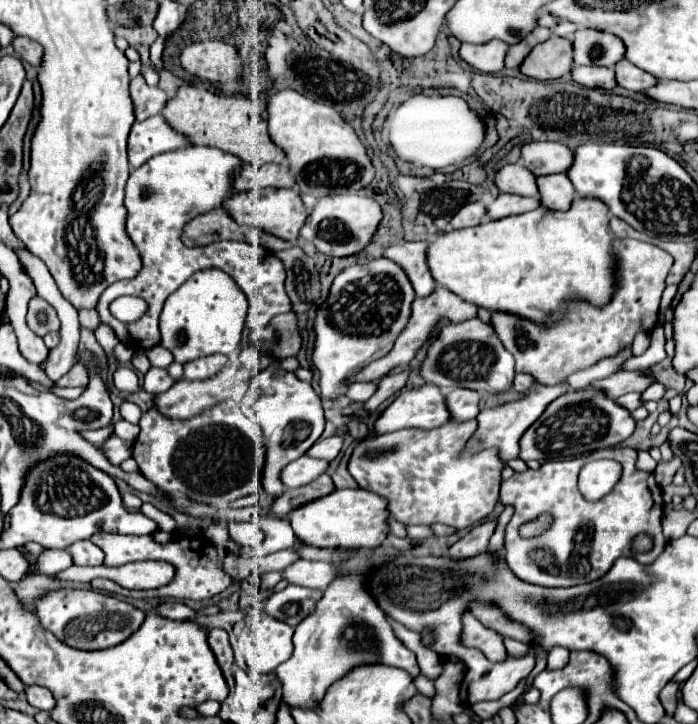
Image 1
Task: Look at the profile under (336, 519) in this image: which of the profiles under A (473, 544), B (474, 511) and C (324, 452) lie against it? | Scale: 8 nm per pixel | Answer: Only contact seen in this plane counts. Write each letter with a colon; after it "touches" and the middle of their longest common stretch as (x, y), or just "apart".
A: apart
B: touches (380, 496)
C: apart

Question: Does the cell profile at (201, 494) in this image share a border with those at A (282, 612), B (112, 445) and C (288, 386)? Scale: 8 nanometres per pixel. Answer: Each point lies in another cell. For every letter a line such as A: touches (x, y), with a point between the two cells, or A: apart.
A: apart
B: touches (131, 449)
C: touches (262, 432)

